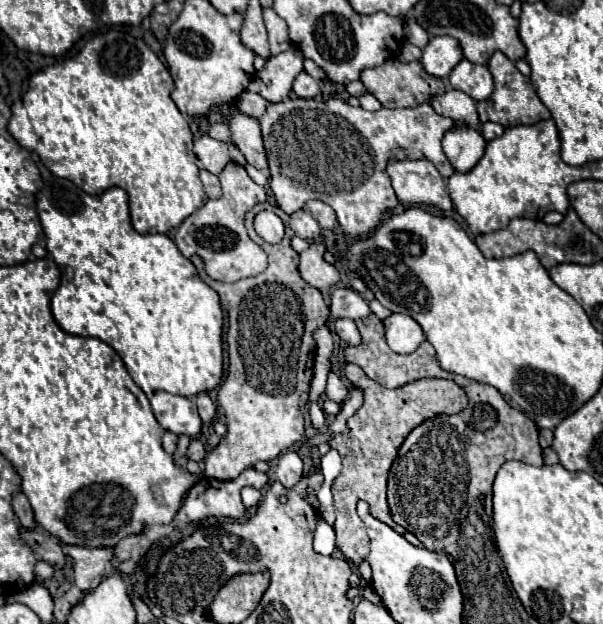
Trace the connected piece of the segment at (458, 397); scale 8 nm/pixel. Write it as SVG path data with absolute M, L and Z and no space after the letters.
M346 364L344 374L352 386L364 392L364 404L358 412L348 418L346 426L348 432L332 436L328 444L340 452L342 458L342 474L334 480L334 502L336 502L336 548L346 556L346 560L354 566L366 560L368 554L368 536L364 522L356 514L356 502L363 500L369 505L369 512L378 520L384 522L415 546L422 547L422 543L412 533L407 532L391 518L387 503L387 480L390 466L398 454L400 444L404 438L414 430L420 422L436 416L436 414L458 414L466 408L468 396L466 392L456 386L452 380L438 380L438 378L422 378L400 386L396 390L388 390L378 382L370 380L364 370L356 364Z

